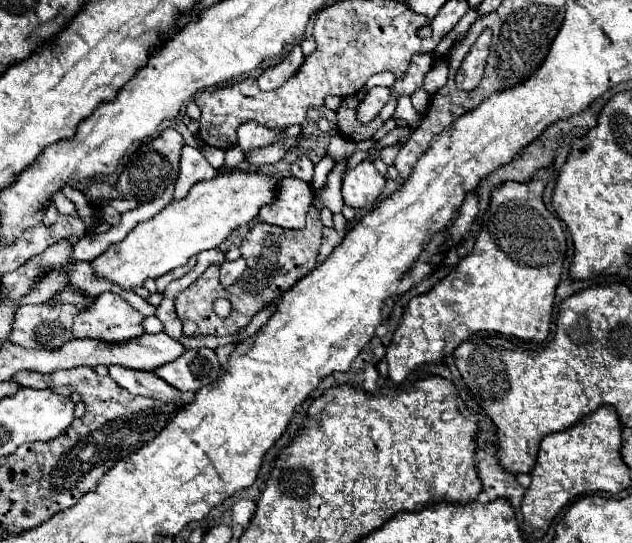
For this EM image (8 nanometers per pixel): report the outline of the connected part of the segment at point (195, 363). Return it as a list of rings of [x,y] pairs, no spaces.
[[[200,348],[184,352],[172,364],[154,368],[154,374],[180,392],[196,392],[198,388],[212,384],[218,378],[220,364],[214,350]]]

